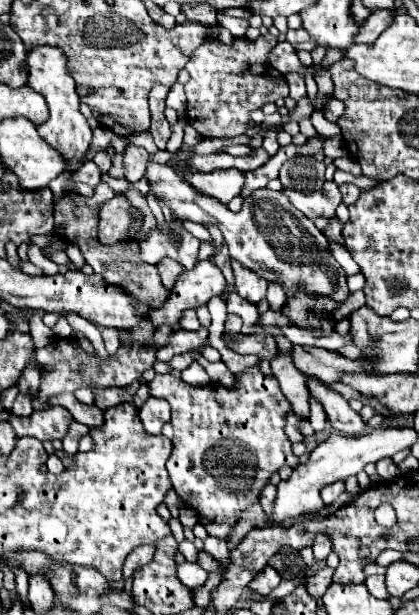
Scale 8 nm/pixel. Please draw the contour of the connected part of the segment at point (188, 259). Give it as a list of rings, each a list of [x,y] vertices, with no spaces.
[[[175,219],[173,223],[165,223],[163,231],[153,229],[145,241],[139,241],[143,261],[157,265],[163,257],[171,257],[185,269],[195,267],[199,243],[201,241],[197,237],[183,229],[179,219]]]

